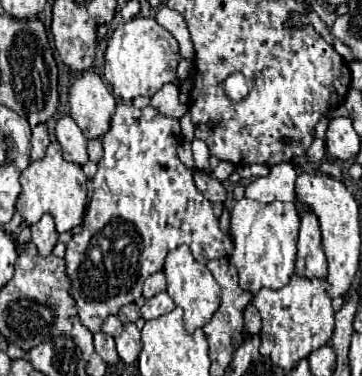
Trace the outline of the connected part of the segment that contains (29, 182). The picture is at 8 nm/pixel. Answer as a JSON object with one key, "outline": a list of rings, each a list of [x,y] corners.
{"outline":[[[51,143],[47,147],[47,153],[43,159],[33,161],[23,173],[21,173],[21,196],[16,202],[16,211],[21,213],[23,221],[27,225],[37,223],[43,213],[51,213],[57,225],[57,231],[71,231],[83,221],[85,209],[87,209],[87,177],[77,163],[69,163],[61,157],[59,143]]]}

